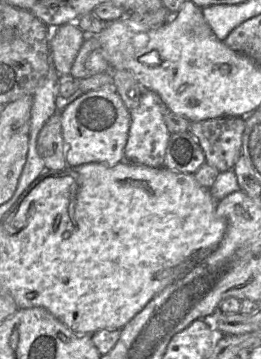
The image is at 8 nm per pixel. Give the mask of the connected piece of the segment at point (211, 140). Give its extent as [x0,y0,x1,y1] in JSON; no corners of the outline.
[189,117,244,172]

